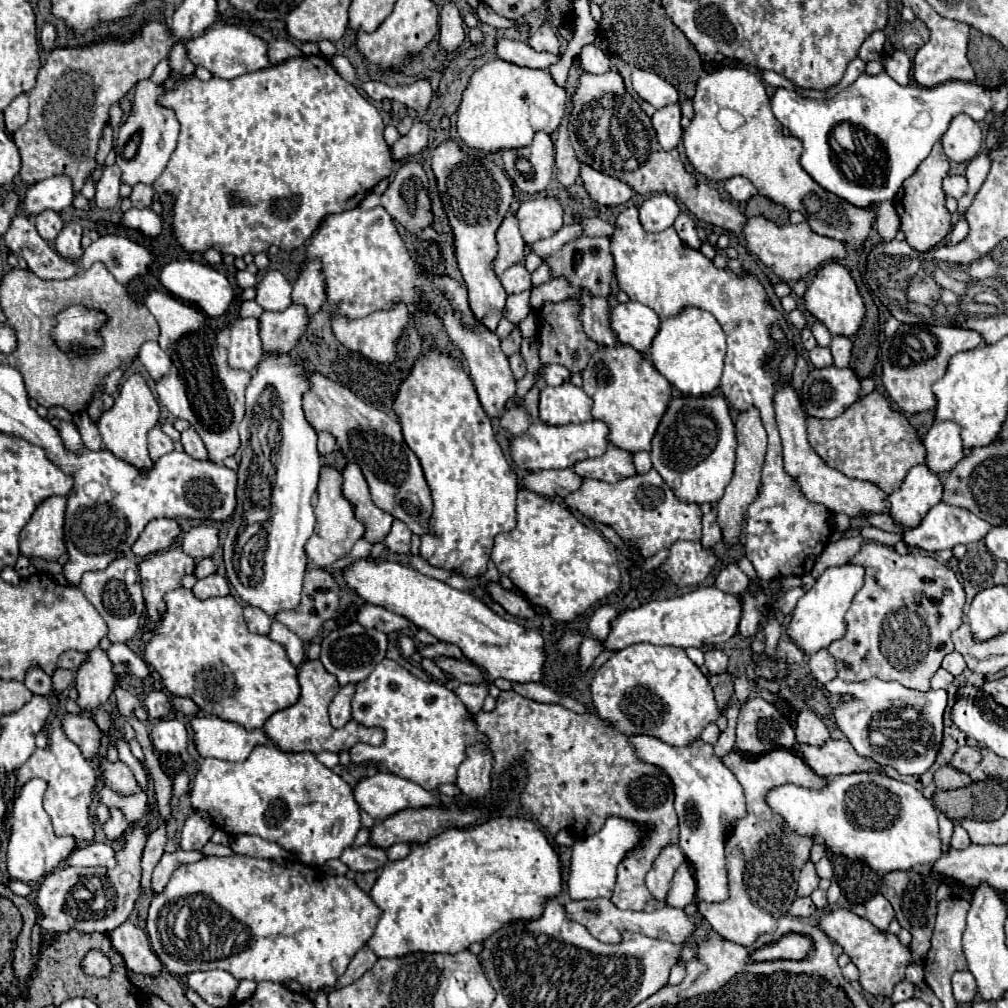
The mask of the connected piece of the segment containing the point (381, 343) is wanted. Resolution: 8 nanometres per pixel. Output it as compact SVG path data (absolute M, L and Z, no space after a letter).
M395 305L389 311L375 311L363 319L355 319L355 321L343 321L343 317L333 317L331 325L333 325L333 333L337 337L337 341L347 347L349 351L361 353L363 357L371 359L371 361L379 361L379 363L393 363L397 357L397 343L405 331L409 323L409 311L405 305Z

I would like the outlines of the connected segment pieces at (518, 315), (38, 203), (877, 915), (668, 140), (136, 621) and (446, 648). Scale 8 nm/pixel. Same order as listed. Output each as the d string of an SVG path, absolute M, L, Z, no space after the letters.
M529 291L507 297L507 305L505 305L505 311L503 311L503 317L505 319L509 319L511 323L519 323L529 313L531 313L531 307L529 307Z
M55 175L29 187L27 197L23 201L23 209L29 217L35 217L45 209L61 211L73 203L73 197L75 191L71 179L67 175Z
M875 895L875 897L871 897L871 899L865 903L865 907L867 907L867 919L869 919L879 931L887 931L891 919L895 917L891 903L889 903L883 895Z
M679 103L657 109L651 117L653 129L657 133L657 141L665 151L671 151L679 145L683 129L681 129L681 109Z
M119 557L119 559L111 561L107 565L107 569L103 569L103 571L87 571L81 577L79 587L83 589L87 599L95 605L95 609L99 611L99 615L107 623L107 627L109 627L107 637L113 643L125 643L133 635L137 635L139 625L141 625L141 617L143 617L143 609L145 609L145 601L143 601L141 577L139 577L135 561L131 561L127 557Z
M435 643L435 645L427 645L423 651L421 651L423 657L429 657L429 659L437 659L437 657L453 657L453 659L459 659L463 661L463 653L457 645L451 645L451 643Z

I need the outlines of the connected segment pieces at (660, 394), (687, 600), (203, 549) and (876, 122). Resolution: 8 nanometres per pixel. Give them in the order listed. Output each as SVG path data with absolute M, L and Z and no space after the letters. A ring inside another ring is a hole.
M627 345L601 347L591 355L581 377L583 391L593 399L593 419L605 421L609 427L609 443L629 453L649 451L651 437L671 399L671 383L651 365L651 361Z
M699 587L683 597L659 599L645 603L643 607L629 609L621 613L611 623L609 637L601 643L605 649L619 651L633 643L651 643L651 645L673 645L673 647L699 647L725 643L739 633L739 621L743 613L743 601L735 593L723 593L717 587Z
M213 523L195 525L183 535L183 549L193 559L211 557L217 547L219 547L219 529Z
M863 73L849 87L827 99L809 99L779 87L771 97L771 107L781 125L803 141L803 169L823 189L859 209L865 209L877 207L897 195L903 181L915 173L921 161L931 153L933 145L943 137L951 117L967 113L973 121L987 119L991 113L991 91L965 81L947 81L937 87L919 87L915 83L899 85L887 73ZM843 121L859 125L875 135L885 149L885 161L865 165L847 163L845 151L835 151L835 145L831 143L831 131Z

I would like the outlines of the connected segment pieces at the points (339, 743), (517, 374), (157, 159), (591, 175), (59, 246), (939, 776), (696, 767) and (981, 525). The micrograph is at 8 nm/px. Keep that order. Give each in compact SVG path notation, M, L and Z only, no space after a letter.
M319 659L317 661L305 661L299 667L297 677L299 677L299 685L301 685L299 701L287 709L277 711L263 725L263 733L267 735L267 739L277 749L287 751L287 753L301 753L301 751L341 753L341 751L349 751L355 743L367 743L367 745L381 745L383 743L383 733L379 733L379 729L367 729L363 725L355 725L355 721L349 721L345 727L335 729L329 723L327 707L329 707L331 699L335 697L339 683L335 681L335 677L331 677L331 673L327 673L323 669L323 665L319 665Z
M515 353L515 355L511 355L511 357L509 357L509 363L511 363L513 379L515 379L515 381L523 379L523 377L525 377L525 373L527 373L527 369L525 369L525 361L523 361L521 353Z
M137 83L135 87L135 97L133 97L133 107L129 111L129 117L119 129L117 135L117 165L121 167L121 181L127 185L153 185L153 181L163 173L167 167L167 161L171 153L177 147L177 137L179 137L179 121L175 119L173 109L159 105L159 97L163 95L161 85L149 83Z
M581 163L579 175L583 179L587 193L599 205L623 205L633 197L633 189L627 183L623 183L615 177L609 177L609 175L593 169L587 163Z
M77 221L67 223L55 237L55 251L65 259L79 261L83 249L81 249L81 225Z
M949 765L937 769L935 773L935 785L943 791L951 791L951 789L961 789L961 787L969 787L973 781L967 773L959 773L957 769L951 769Z
M629 735L629 745L635 749L639 761L665 771L673 783L675 811L679 817L679 847L683 849L689 865L695 869L697 901L721 903L729 897L727 867L723 859L723 831L737 819L745 817L745 801L741 783L713 753L713 745L695 739L685 747L673 747L651 735Z
M939 503L935 507L929 509L929 513L923 517L921 525L915 527L915 529L899 529L899 525L895 525L895 521L891 521L891 517L887 513L873 513L873 515L863 515L873 527L877 529L883 529L883 531L891 531L891 533L897 533L897 535L903 535L905 541L909 545L917 545L921 547L923 551L929 551L929 553L935 553L935 551L943 551L943 549L953 549L955 545L963 543L975 543L975 541L981 541L991 525L987 521L983 521L981 517L973 515L971 511L963 509L963 507L953 507L953 505L947 505L947 503Z

